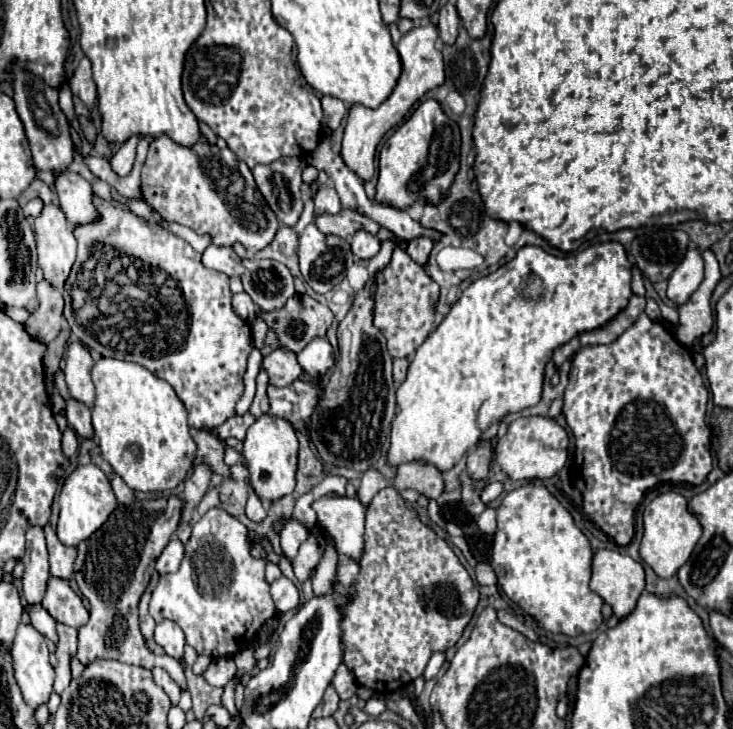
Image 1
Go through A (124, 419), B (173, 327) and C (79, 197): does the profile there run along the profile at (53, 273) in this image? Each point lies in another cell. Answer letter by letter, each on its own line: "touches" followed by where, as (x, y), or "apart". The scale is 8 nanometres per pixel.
A: apart
B: touches (74, 260)
C: touches (65, 217)

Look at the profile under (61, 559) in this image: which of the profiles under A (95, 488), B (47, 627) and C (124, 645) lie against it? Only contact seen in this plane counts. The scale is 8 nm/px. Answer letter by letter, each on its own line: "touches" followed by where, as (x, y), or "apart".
A: touches (60, 541)
B: apart
C: touches (74, 561)

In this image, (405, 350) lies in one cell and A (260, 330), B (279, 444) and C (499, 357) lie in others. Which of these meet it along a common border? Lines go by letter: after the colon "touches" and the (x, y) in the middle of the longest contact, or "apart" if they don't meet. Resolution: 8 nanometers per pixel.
A: apart
B: apart
C: touches (418, 347)

